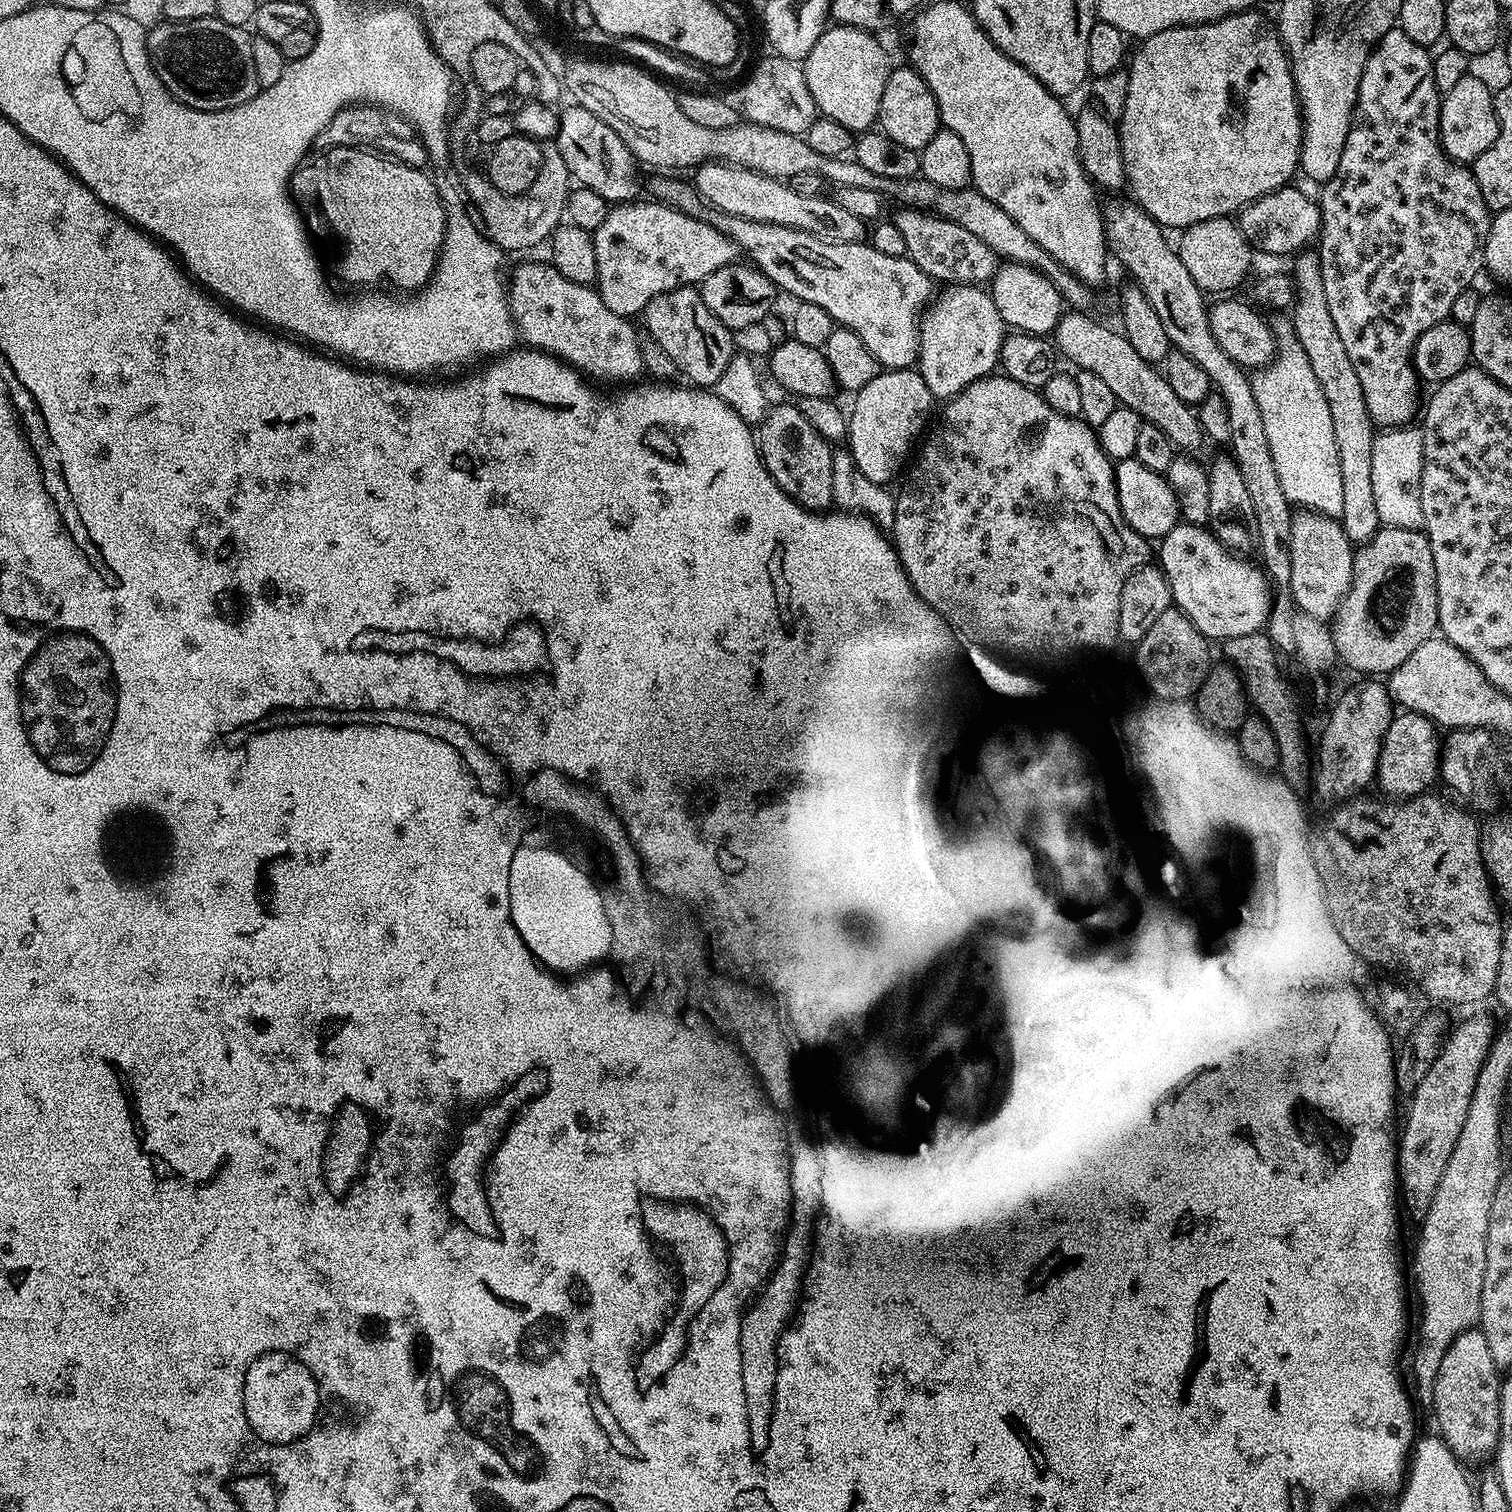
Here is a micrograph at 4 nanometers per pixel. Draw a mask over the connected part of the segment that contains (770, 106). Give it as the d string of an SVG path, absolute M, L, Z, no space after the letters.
M768 54L768 57L753 70L748 76L748 81L744 84L744 108L742 104L742 112L744 112L749 121L762 126L770 126L774 130L782 130L786 134L794 134L795 136L804 136L808 131L808 127L818 118L816 103L814 98L810 98L810 86L806 86L806 78L804 77L803 67L797 61L787 60L785 56L777 56Z

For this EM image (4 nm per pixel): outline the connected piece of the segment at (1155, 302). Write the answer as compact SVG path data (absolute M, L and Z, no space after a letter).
M1120 198L1109 199L1112 201L1109 204L1107 201L1102 208L1108 251L1115 259L1117 256L1128 267L1128 272L1132 275L1131 279L1146 294L1146 298L1150 302L1150 306L1154 306L1158 318L1162 318L1162 326L1166 326L1166 334L1170 338L1172 348L1177 352L1190 354L1190 358L1194 358L1194 362L1198 362L1198 366L1202 366L1202 370L1206 370L1213 389L1216 389L1226 402L1226 410L1230 413L1230 434L1232 435L1230 452L1236 465L1242 470L1242 478L1246 481L1246 488L1250 490L1250 502L1254 502L1254 518L1258 518L1256 538L1258 553L1260 552L1261 556L1259 559L1262 561L1264 571L1268 574L1269 581L1277 589L1282 588L1284 591L1290 582L1290 526L1294 508L1282 490L1282 482L1278 482L1278 470L1274 470L1274 458L1270 454L1270 438L1266 438L1266 430L1262 426L1262 413L1258 410L1258 401L1254 398L1252 376L1241 368L1238 362L1234 362L1234 358L1230 358L1230 354L1226 354L1226 350L1222 350L1222 346L1218 346L1218 338L1214 338L1208 321L1209 305L1204 304L1205 293L1194 282L1194 278L1190 278L1190 270L1186 270L1186 266L1182 266L1182 258L1174 247L1173 241L1171 244L1164 237L1165 229L1152 217L1147 216L1144 209L1131 199L1128 199L1129 201L1116 199Z

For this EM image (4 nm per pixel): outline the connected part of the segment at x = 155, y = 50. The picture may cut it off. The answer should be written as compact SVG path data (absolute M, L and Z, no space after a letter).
M215 16L194 22L164 20L147 29L148 57L162 78L162 86L186 106L203 112L221 112L254 98L261 86L254 74L249 33L231 28Z

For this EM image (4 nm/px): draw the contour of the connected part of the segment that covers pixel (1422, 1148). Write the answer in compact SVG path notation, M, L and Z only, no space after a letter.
M1466 1017L1449 1036L1447 1033L1438 1058L1410 1097L1412 1105L1404 1122L1404 1134L1398 1138L1398 1188L1407 1211L1409 1208L1417 1214L1427 1212L1434 1190L1438 1190L1438 1182L1442 1182L1446 1162L1450 1162L1450 1154L1454 1154L1458 1134L1462 1134L1466 1110L1470 1110L1480 1071L1497 1035L1498 1027L1490 1017Z

